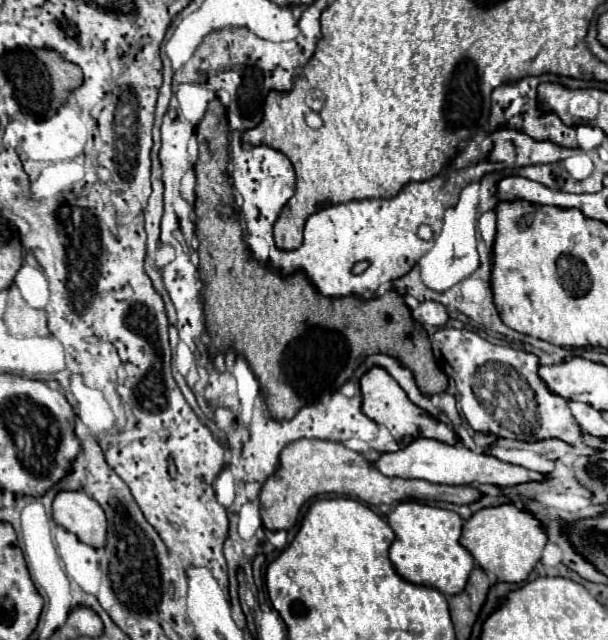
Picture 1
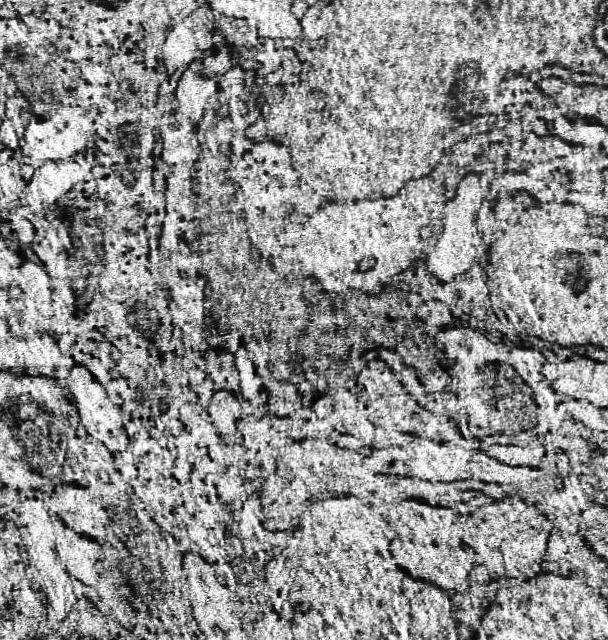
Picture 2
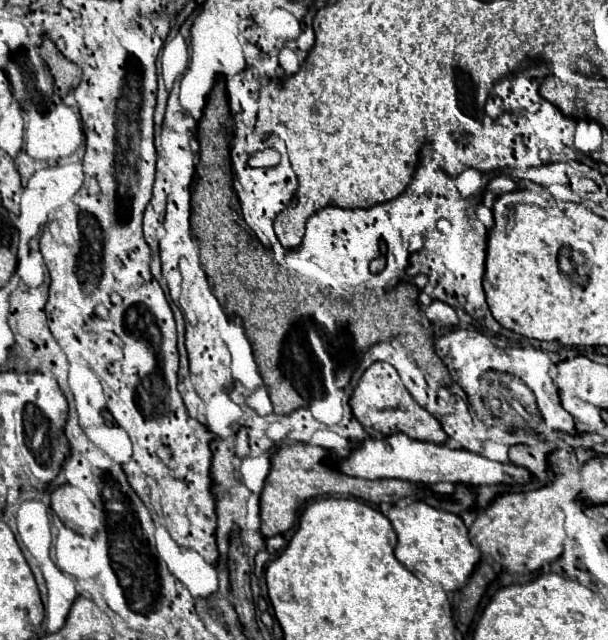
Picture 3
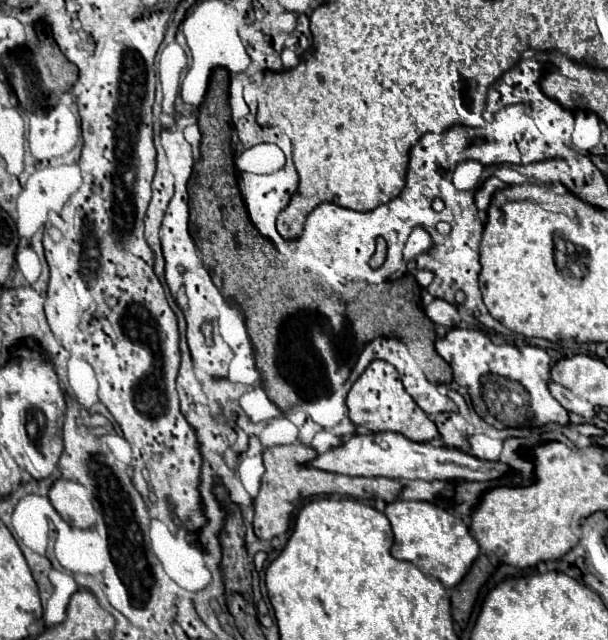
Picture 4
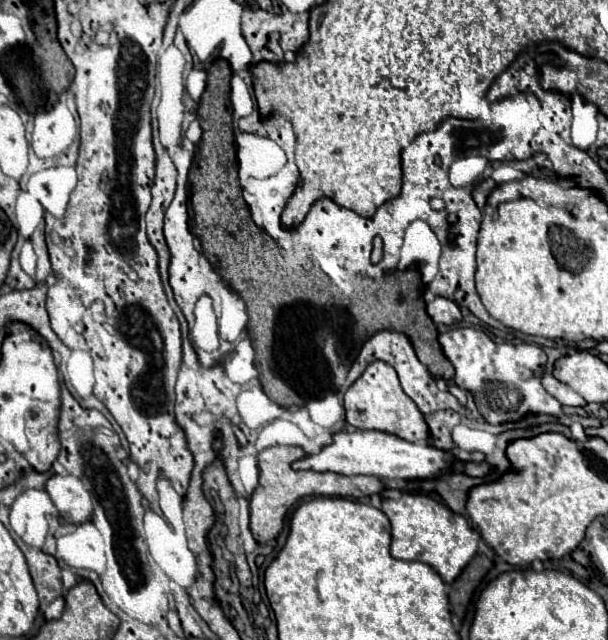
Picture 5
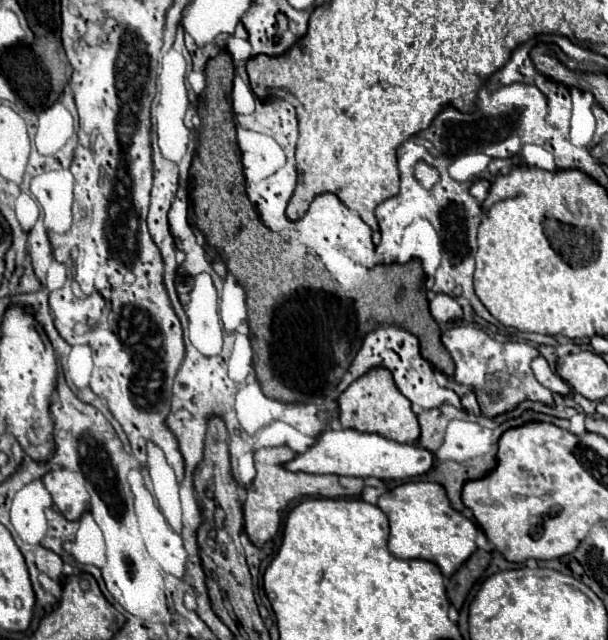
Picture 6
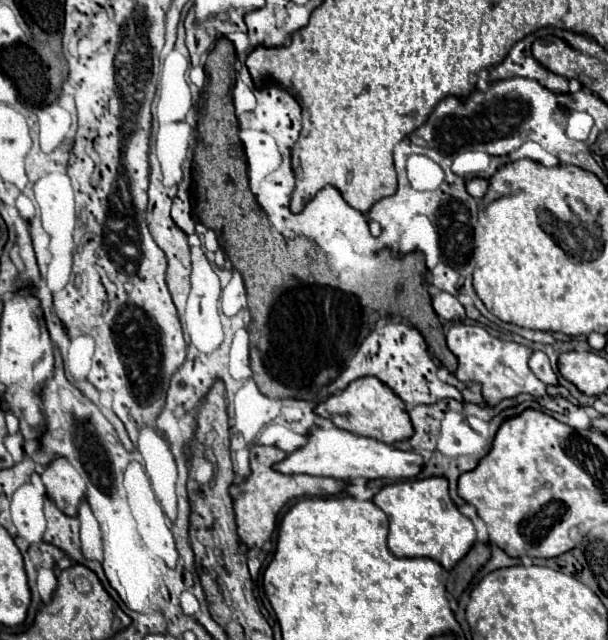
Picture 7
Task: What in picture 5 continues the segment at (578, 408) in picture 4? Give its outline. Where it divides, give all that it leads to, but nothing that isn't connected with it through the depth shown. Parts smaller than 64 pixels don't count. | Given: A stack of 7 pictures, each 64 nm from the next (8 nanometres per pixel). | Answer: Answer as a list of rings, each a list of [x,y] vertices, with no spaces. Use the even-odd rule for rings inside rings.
[[[548,372],[542,376],[542,386],[544,386],[560,404],[564,404],[564,406],[580,406],[580,408],[586,406],[586,400],[582,400],[582,396],[578,396],[570,386],[558,382],[558,380],[556,380],[552,374],[548,374]]]

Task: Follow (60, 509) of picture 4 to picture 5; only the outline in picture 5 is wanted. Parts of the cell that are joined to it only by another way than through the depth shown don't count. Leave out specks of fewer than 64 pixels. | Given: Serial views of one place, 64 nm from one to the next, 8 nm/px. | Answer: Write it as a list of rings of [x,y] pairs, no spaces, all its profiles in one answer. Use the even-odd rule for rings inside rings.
[[[52,476],[46,484],[46,492],[58,508],[60,516],[68,524],[84,524],[92,520],[90,492],[76,476]]]

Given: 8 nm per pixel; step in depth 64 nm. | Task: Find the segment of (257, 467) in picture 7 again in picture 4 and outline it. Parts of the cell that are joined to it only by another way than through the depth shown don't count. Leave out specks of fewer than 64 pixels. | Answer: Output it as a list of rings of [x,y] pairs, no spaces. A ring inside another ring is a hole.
[[[302,442],[286,444],[286,446],[272,446],[264,450],[264,466],[266,474],[262,478],[260,492],[254,500],[254,534],[258,540],[272,540],[278,534],[284,534],[290,526],[290,516],[294,512],[294,502],[310,496],[320,496],[320,494],[342,494],[342,496],[352,496],[360,500],[375,500],[379,498],[384,502],[394,502],[396,496],[402,490],[402,484],[398,480],[390,478],[350,478],[342,474],[332,474],[324,472],[318,468],[308,466],[310,460],[314,460],[318,454],[312,446],[306,446]]]

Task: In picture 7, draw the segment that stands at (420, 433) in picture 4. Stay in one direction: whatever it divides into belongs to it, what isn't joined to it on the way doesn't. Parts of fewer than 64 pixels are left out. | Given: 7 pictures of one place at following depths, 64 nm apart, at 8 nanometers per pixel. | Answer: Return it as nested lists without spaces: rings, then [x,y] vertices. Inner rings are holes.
[[[364,376],[354,380],[354,384],[350,384],[340,394],[320,402],[316,406],[316,414],[322,418],[330,418],[338,428],[344,428],[360,436],[370,436],[388,444],[408,440],[414,434],[414,426],[404,402],[376,376]]]

